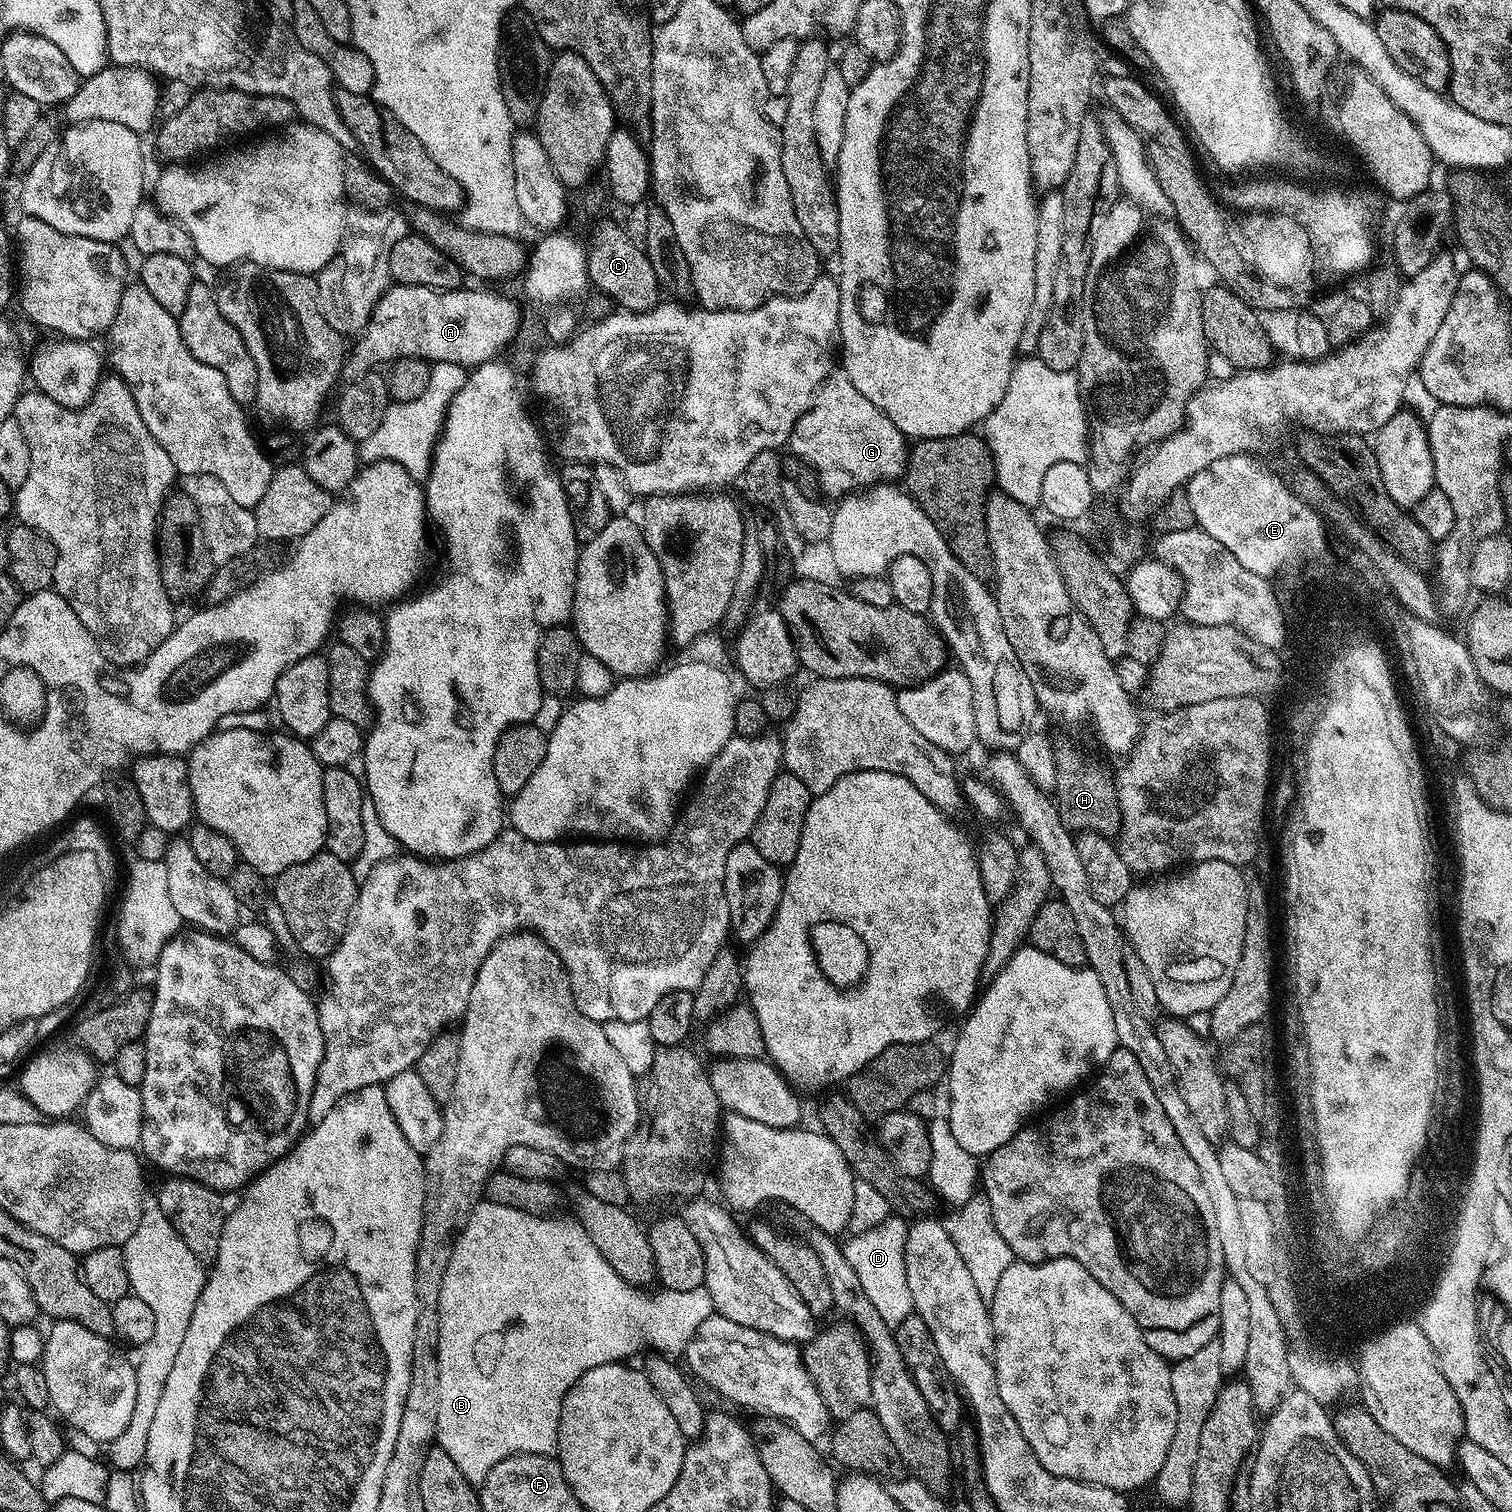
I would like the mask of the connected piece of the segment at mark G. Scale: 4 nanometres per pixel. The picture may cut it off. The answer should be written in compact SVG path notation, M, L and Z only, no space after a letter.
M833 370L825 380L820 383L820 387L816 389L815 396L812 397L812 405L802 413L798 418L798 422L794 426L794 430L790 434L787 447L790 449L791 455L802 458L807 464L816 471L820 479L820 491L825 497L836 496L843 497L845 494L853 491L852 484L864 484L860 486L871 486L881 482L892 482L897 478L903 477L904 470L908 466L908 454L910 451L909 441L900 433L898 426L894 426L890 422L890 418L886 418L882 410L878 410L878 406L874 406L874 402L870 402L870 398L865 398L863 394L858 394L858 390L854 387L854 382L850 382L850 378L842 370Z

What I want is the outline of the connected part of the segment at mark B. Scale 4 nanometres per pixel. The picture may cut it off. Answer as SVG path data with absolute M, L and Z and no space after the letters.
M481 1202L476 1205L475 1210L470 1214L470 1218L460 1230L460 1235L456 1237L456 1245L452 1248L450 1254L450 1266L446 1266L446 1270L442 1274L442 1290L438 1294L438 1426L436 1427L435 1443L442 1450L446 1450L446 1454L450 1454L450 1458L458 1465L458 1470L462 1470L462 1478L466 1478L473 1484L479 1486L484 1483L486 1474L490 1474L490 1470L494 1470L494 1466L498 1466L498 1462L502 1462L508 1456L516 1456L520 1452L529 1452L530 1454L538 1454L539 1456L547 1456L556 1452L556 1443L560 1437L560 1415L562 1414L562 1402L566 1398L566 1394L570 1390L570 1386L574 1386L574 1382L578 1382L578 1378L582 1378L582 1374L586 1374L586 1370L594 1370L594 1366L602 1366L613 1362L620 1362L625 1359L624 1355L632 1348L632 1340L628 1337L628 1328L652 1328L652 1340L657 1344L661 1353L667 1354L669 1357L676 1358L680 1352L683 1353L687 1349L690 1338L694 1336L698 1330L698 1326L702 1326L702 1322L706 1322L706 1318L710 1318L714 1314L712 1307L712 1299L710 1294L703 1288L695 1288L694 1290L682 1290L681 1292L669 1292L667 1290L656 1290L653 1296L643 1296L643 1291L637 1290L633 1285L626 1283L623 1278L616 1273L614 1266L610 1266L610 1262L606 1262L606 1258L598 1250L598 1246L594 1246L594 1242L586 1234L586 1230L575 1219L569 1220L552 1220L551 1215L535 1216L526 1210L518 1210L514 1206L498 1206L497 1204L489 1204Z

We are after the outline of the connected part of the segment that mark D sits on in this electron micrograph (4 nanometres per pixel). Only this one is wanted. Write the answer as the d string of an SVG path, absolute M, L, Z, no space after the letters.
M889 1214L886 1222L878 1222L874 1230L866 1230L866 1234L857 1236L849 1235L848 1241L843 1241L842 1247L846 1254L846 1262L854 1268L854 1274L858 1274L858 1282L862 1284L862 1290L866 1298L870 1300L870 1306L878 1312L878 1321L881 1325L889 1324L889 1329L895 1330L903 1320L913 1315L914 1309L910 1298L910 1286L906 1286L906 1258L904 1247L906 1246L906 1234L908 1224L899 1215Z

